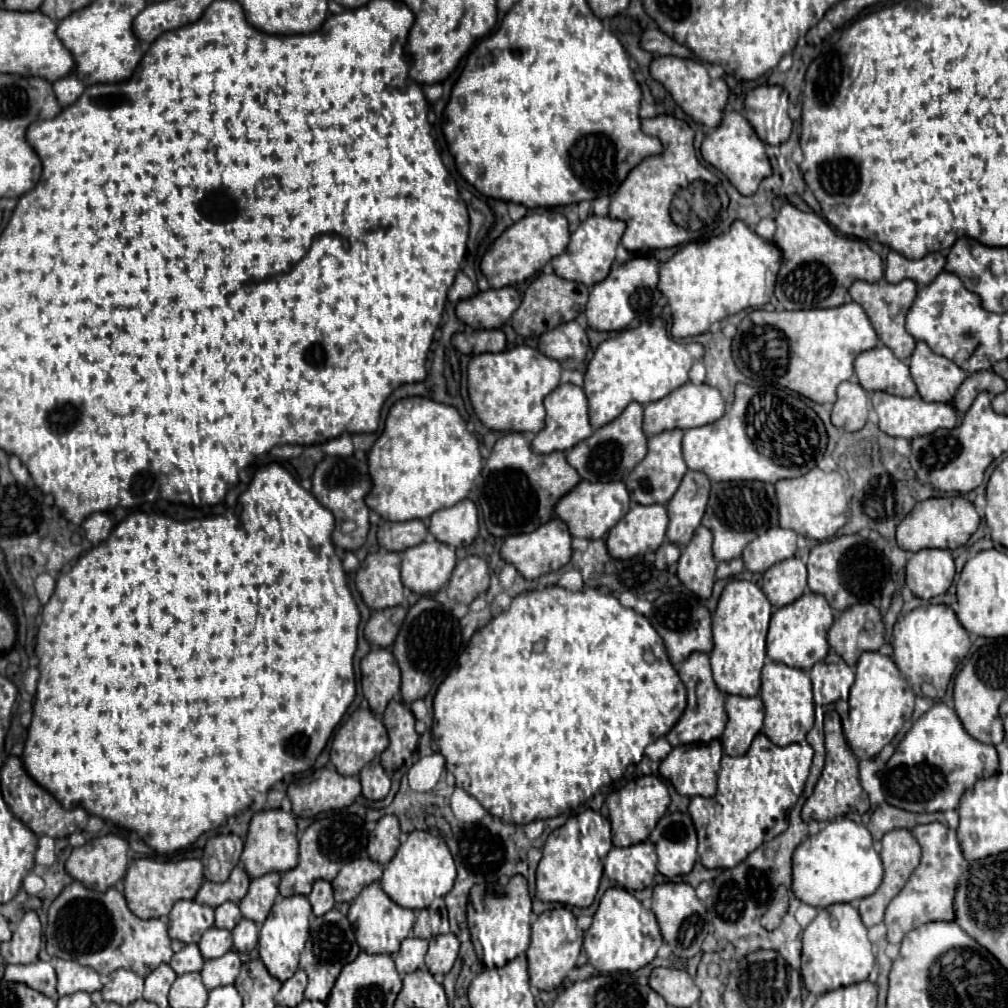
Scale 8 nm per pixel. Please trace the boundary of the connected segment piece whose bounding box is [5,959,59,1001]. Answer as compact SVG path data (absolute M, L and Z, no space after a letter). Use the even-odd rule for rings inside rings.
M35 961L29 965L7 965L5 971L5 979L7 981L17 981L17 983L25 983L31 989L51 997L51 999L59 999L55 985L57 985L57 977L55 977L55 969L49 961Z

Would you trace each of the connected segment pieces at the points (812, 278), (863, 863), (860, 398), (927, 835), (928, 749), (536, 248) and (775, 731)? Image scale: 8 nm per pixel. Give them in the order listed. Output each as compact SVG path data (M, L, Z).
M783 205L775 217L777 231L773 243L783 253L783 263L777 273L775 297L783 309L827 309L845 303L847 289L853 281L875 283L883 279L881 257L867 247L865 241L841 237L817 213L799 211L793 205Z
M845 817L829 821L817 835L809 835L793 851L793 893L817 909L873 895L881 879L883 865L879 863L879 853L873 849L869 829Z
M849 379L837 387L837 401L831 411L831 423L845 431L859 431L867 423L869 399L865 389Z
M933 821L925 825L915 825L911 829L911 835L919 841L923 857L919 867L913 873L913 879L907 881L903 891L887 905L885 909L885 927L887 927L887 939L891 943L901 943L903 935L923 923L929 921L953 921L955 919L955 909L953 909L953 899L957 891L959 877L965 871L965 857L961 853L961 847L957 843L955 831L949 829L947 825Z
M937 701L897 745L883 771L883 787L887 803L899 809L913 813L949 811L959 805L959 799L967 787L973 787L977 779L991 777L997 769L999 757L995 745L973 739L963 729L955 709Z
M545 211L545 213L529 213L521 221L507 227L491 245L491 249L481 259L481 273L487 277L493 289L523 283L525 279L533 277L549 263L555 255L561 255L569 243L569 227L565 215L559 211Z
M765 663L761 671L761 699L765 705L765 717L762 732L775 745L791 745L803 743L805 735L811 731L815 715L813 715L813 691L811 679L803 669L787 667L785 663Z

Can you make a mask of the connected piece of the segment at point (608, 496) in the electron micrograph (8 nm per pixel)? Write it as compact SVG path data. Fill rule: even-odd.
M581 481L577 487L573 487L567 495L563 495L555 505L555 515L567 523L569 533L573 537L583 539L601 539L627 511L629 511L629 495L621 481L609 481L609 483L591 483Z

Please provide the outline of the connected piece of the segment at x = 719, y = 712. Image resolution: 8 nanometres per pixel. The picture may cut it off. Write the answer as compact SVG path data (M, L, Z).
M691 653L687 661L679 667L679 677L687 687L687 707L679 721L671 727L671 731L665 735L665 739L677 747L677 745L691 745L691 743L709 743L713 739L719 739L725 723L727 723L727 713L725 713L725 695L715 687L715 681L711 677L711 665L709 665L709 655L707 653Z

